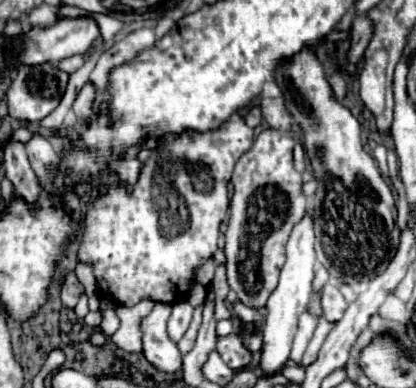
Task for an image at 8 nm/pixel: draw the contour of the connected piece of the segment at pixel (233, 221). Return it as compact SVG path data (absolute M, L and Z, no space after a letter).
M264 129L256 137L250 151L240 157L240 161L236 163L234 175L232 175L234 197L230 203L230 223L226 231L226 249L224 249L226 251L226 273L228 273L230 289L236 291L236 297L244 305L254 307L254 309L264 307L268 297L276 289L280 267L286 261L284 245L288 241L292 227L306 215L306 209L308 209L308 199L302 193L302 175L294 169L294 163L292 163L292 149L296 141L290 135L286 135L286 131L284 135L278 135L278 133L280 131L276 129Z

